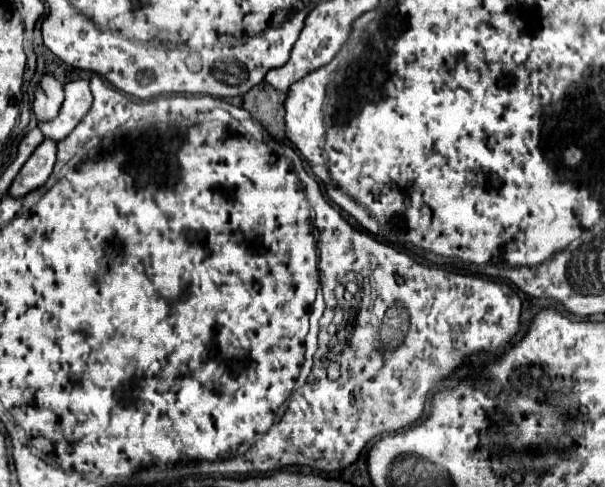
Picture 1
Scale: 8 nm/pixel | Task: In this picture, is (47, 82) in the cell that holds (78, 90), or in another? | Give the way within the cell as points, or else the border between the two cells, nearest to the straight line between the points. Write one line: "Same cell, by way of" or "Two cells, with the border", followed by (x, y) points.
Two cells, with the border (39, 124), (41, 124), (42, 122), (54, 121), (54, 118), (58, 117), (58, 114), (60, 113), (65, 98), (65, 90), (63, 89), (63, 85)

